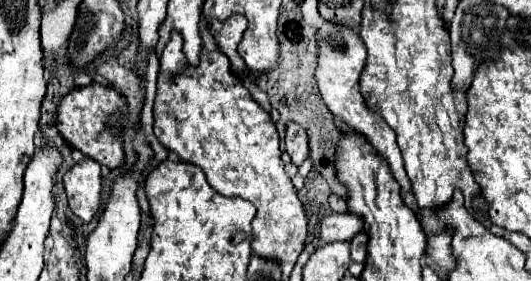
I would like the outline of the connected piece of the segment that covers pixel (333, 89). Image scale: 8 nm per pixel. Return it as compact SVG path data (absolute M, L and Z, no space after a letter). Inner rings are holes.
M325 21L323 27L317 31L317 69L315 69L315 79L317 79L317 87L319 93L325 101L325 105L329 107L329 111L337 117L341 117L341 121L351 127L357 129L357 133L365 135L367 141L389 161L391 173L397 179L397 183L401 185L401 195L403 201L415 209L415 199L411 189L411 183L407 179L407 173L403 169L403 161L401 161L401 153L399 147L395 143L395 133L393 129L389 129L389 125L385 123L385 119L373 109L369 107L367 99L363 97L363 93L359 91L359 75L361 69L365 67L365 57L367 57L367 49L359 37L359 33L353 33L353 29L345 29L343 25L333 25L333 21Z

